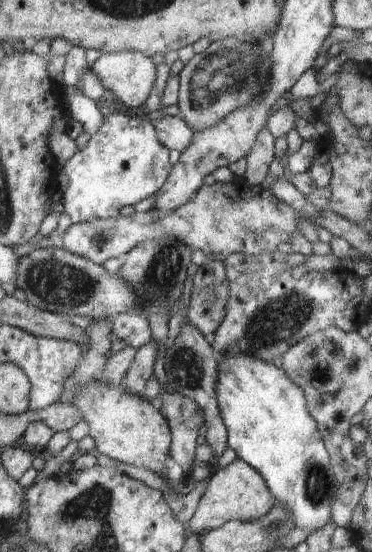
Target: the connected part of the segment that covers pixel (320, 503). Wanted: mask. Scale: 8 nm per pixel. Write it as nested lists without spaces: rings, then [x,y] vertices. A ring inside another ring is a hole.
[[[228,351],[223,357],[218,357],[220,372],[217,374],[215,394],[226,428],[228,447],[234,449],[237,459],[244,460],[261,474],[276,503],[281,503],[293,517],[295,528],[312,532],[333,522],[332,508],[338,484],[334,477],[332,458],[317,428],[317,422],[309,413],[304,390],[270,361],[249,356],[242,351]]]

